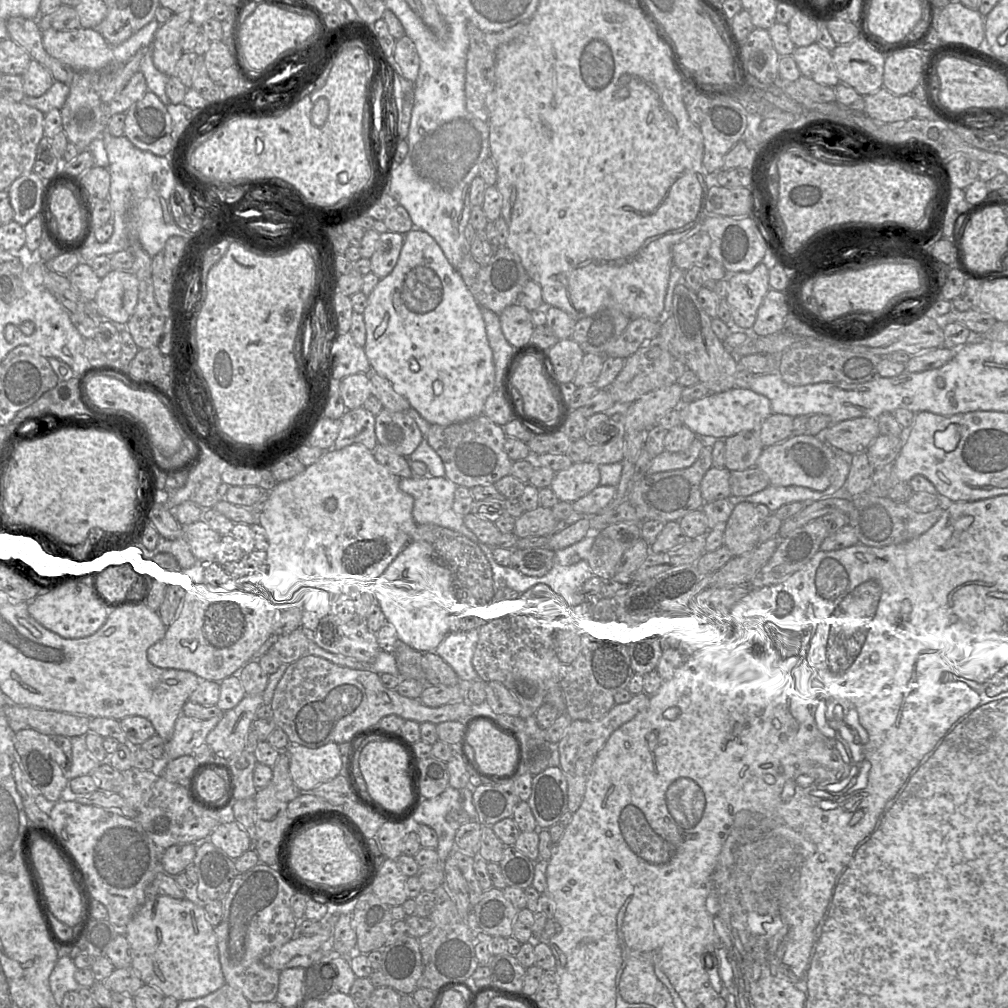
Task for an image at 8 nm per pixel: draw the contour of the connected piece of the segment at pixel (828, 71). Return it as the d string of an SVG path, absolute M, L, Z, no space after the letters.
M818 43L796 47L792 57L802 76L825 86L835 87L839 84L831 52Z

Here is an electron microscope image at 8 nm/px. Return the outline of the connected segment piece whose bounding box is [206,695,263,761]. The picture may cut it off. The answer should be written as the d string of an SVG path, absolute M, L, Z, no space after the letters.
M246 695L234 708L224 711L221 721L208 734L206 743L227 761L244 751L247 734L262 704L262 695Z

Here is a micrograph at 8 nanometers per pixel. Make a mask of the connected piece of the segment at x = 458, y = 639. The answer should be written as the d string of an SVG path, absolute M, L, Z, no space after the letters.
M478 629L449 632L436 647L435 652L458 675L461 683L469 684L478 675L472 665L472 658L478 642Z

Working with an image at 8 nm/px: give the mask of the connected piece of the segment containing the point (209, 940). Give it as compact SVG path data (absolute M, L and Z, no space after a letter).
M158 895L156 898L148 898L128 925L120 929L131 948L131 967L143 983L154 986L164 996L173 997L179 1002L205 997L226 984L219 960L217 937L214 927L206 917L204 905L188 898L176 899Z

